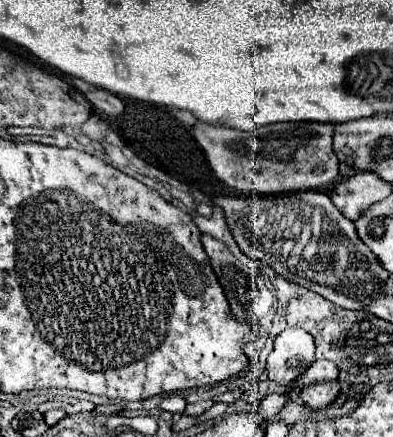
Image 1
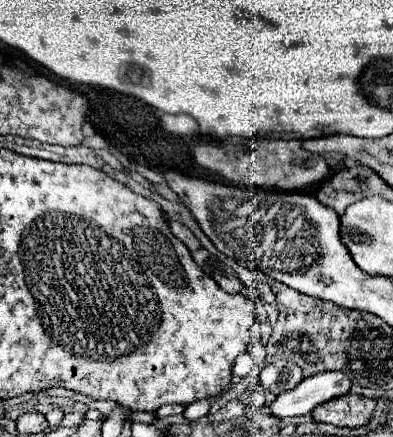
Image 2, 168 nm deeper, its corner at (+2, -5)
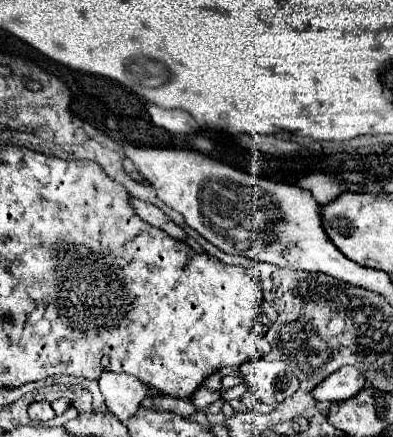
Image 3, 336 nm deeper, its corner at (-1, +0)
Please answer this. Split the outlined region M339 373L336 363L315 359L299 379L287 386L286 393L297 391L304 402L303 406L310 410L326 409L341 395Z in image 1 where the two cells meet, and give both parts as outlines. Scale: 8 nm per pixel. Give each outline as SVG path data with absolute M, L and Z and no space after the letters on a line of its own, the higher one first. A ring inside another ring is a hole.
M314 360L312 366L300 375L291 385L287 386L286 393L297 391L298 393L307 390L307 387L315 386L316 383L332 382L339 379L339 367L336 363L328 360Z
M337 381L316 383L299 393L303 406L310 410L322 410L331 407L341 395L341 385Z

